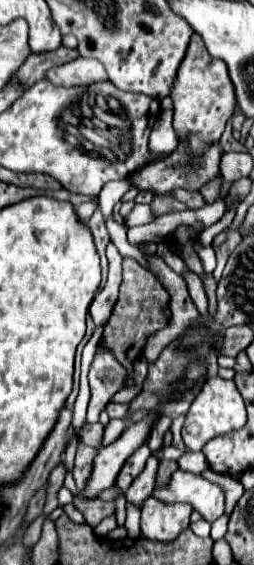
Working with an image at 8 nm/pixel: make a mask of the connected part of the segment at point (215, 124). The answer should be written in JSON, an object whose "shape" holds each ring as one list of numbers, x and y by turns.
{"shape":[[193,33,187,55,177,71,171,99,175,105,173,129,177,133,177,139,189,143,187,149,189,149,191,157,201,157,209,145,219,143,225,123,235,111,235,89,229,79,227,65,223,61,209,57,209,53,197,33]]}

